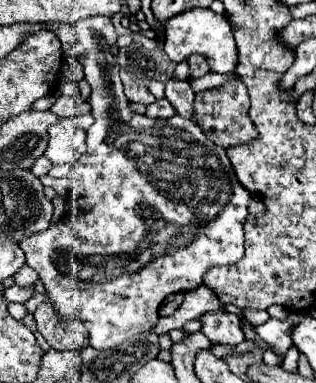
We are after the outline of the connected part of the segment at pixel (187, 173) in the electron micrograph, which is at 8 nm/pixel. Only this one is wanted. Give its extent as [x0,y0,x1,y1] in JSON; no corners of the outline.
[20,16,250,350]

